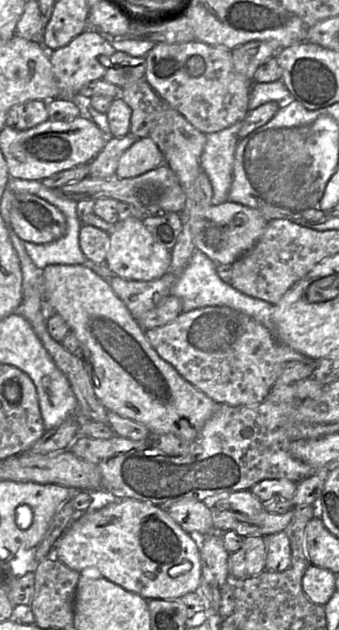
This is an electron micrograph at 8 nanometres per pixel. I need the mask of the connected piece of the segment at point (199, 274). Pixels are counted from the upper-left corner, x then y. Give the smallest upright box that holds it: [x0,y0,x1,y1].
[171,250,276,337]

